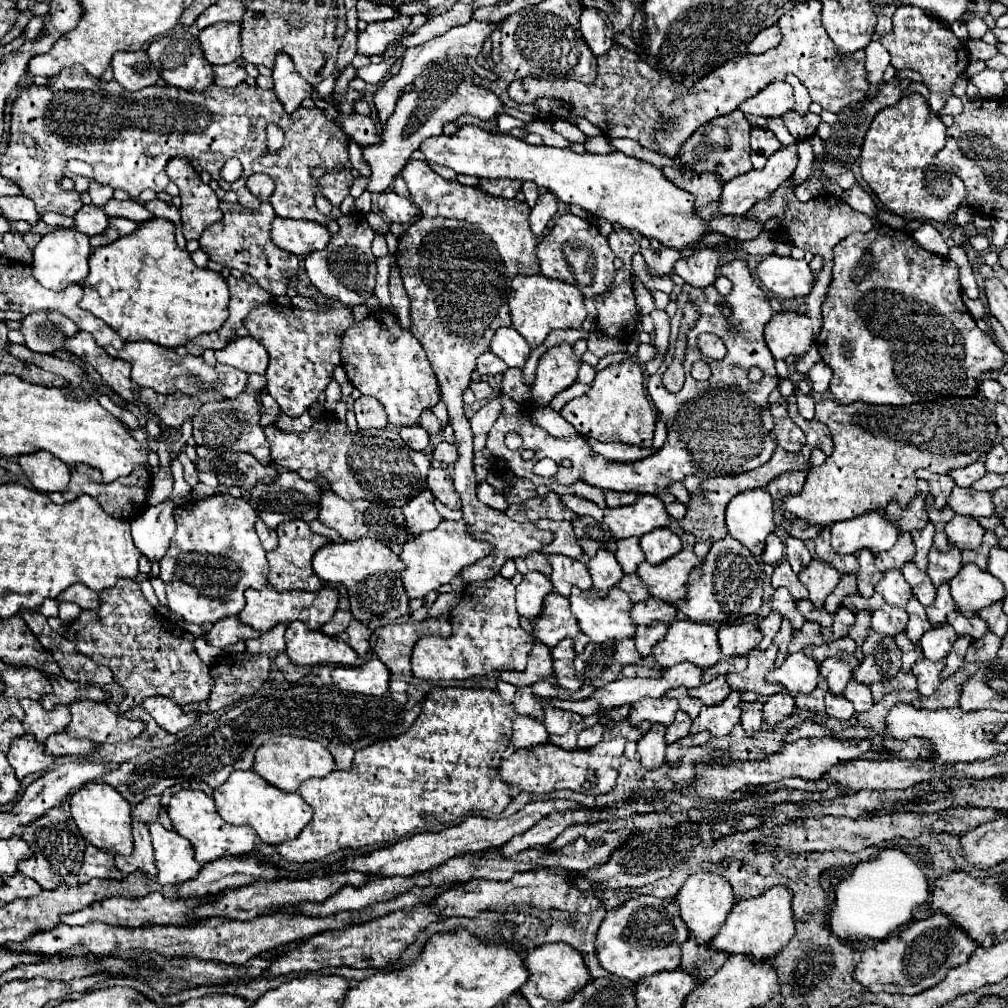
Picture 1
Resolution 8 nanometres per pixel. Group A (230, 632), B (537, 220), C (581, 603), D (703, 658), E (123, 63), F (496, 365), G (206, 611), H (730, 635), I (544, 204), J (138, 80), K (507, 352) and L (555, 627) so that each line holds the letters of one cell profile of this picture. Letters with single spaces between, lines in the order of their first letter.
A
B I
C
D
E J
F
G
H
K
L

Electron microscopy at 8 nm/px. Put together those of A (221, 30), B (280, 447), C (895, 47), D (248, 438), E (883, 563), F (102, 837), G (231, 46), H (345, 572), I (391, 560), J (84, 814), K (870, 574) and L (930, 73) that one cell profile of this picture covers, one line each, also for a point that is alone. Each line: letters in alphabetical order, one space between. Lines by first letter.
A G
B
C L
D
E
F J
H I
K

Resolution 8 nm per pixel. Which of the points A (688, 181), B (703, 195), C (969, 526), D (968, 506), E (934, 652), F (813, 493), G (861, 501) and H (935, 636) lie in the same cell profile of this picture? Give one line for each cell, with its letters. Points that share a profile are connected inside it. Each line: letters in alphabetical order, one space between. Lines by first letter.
A B
C
D
E H
F G

